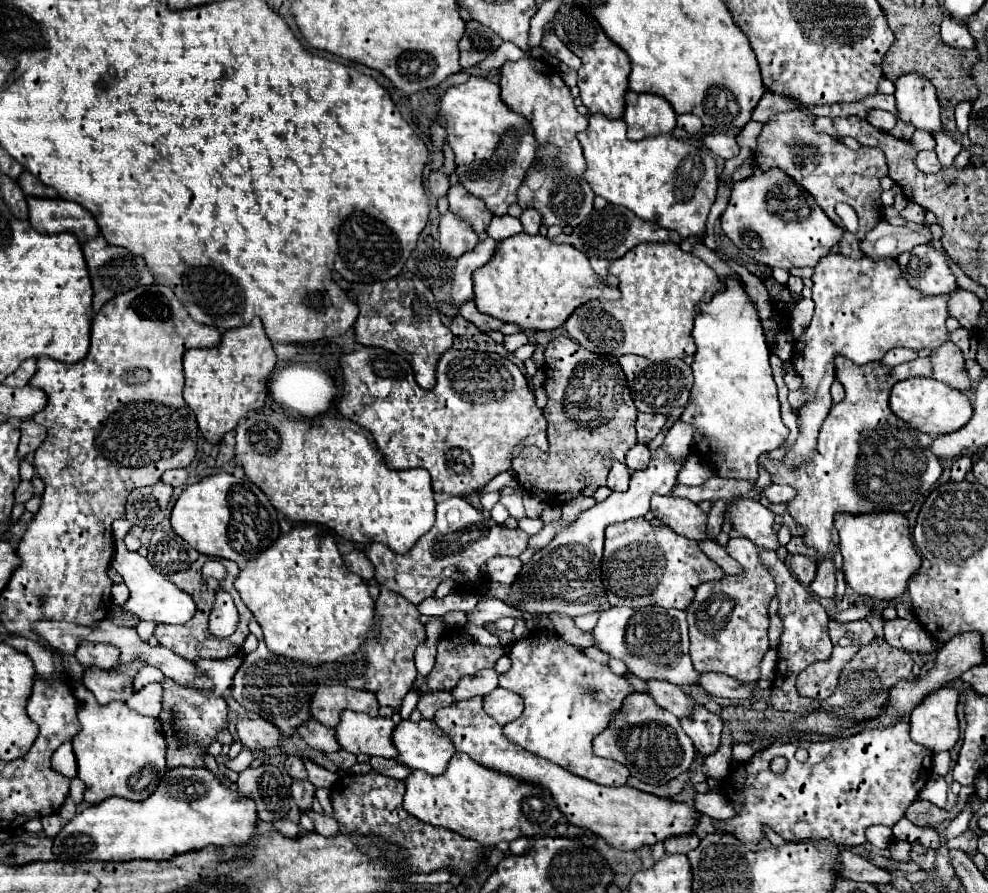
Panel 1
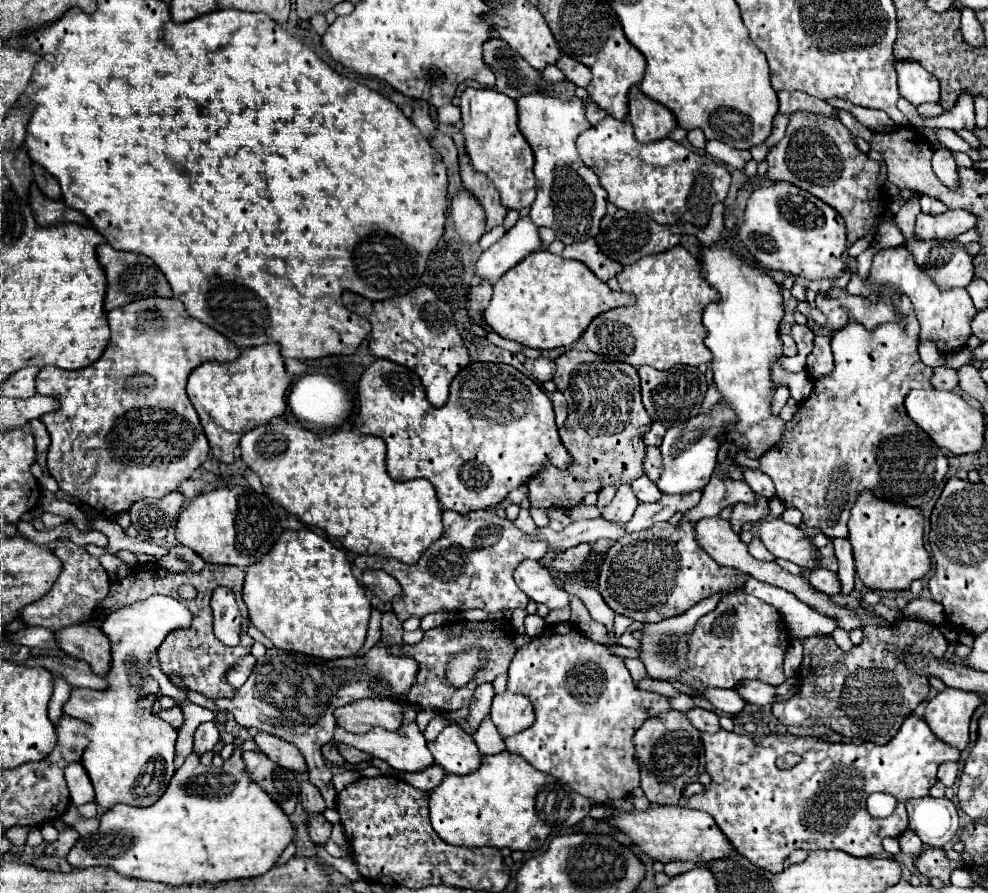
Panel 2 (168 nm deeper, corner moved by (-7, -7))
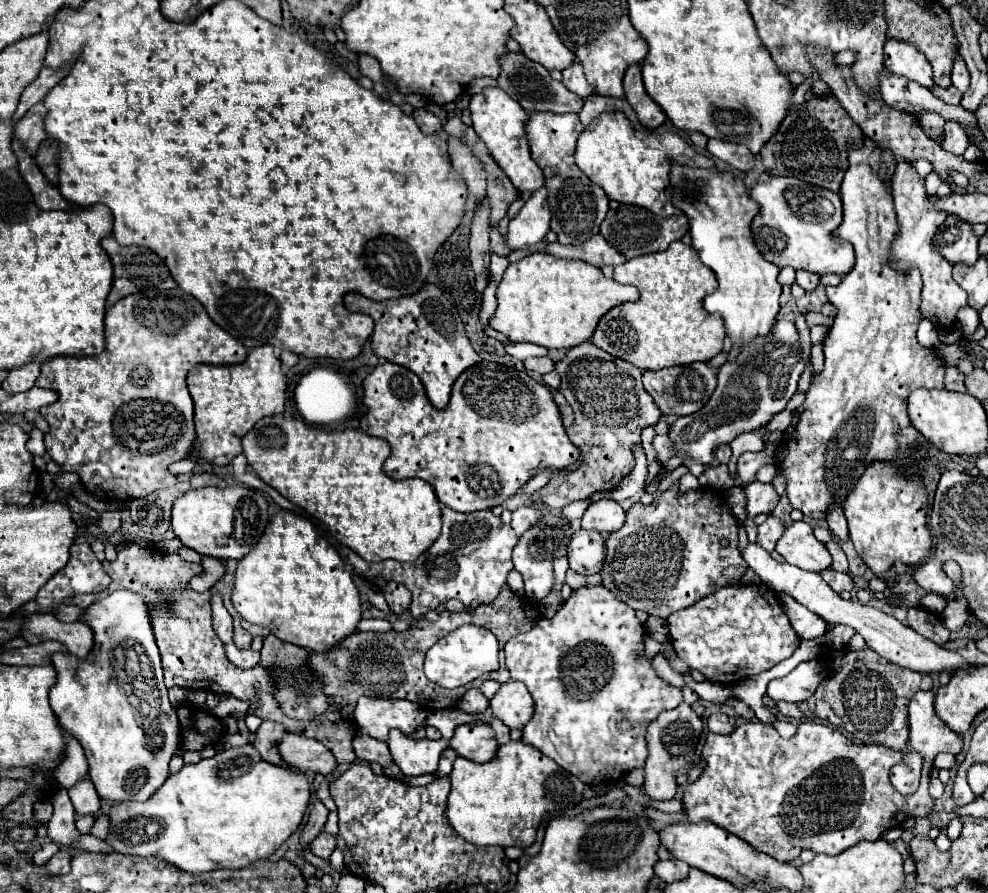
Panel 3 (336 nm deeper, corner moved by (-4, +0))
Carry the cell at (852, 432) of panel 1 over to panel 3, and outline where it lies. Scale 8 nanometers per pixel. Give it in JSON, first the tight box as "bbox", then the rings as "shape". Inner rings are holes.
{"bbox":[779,139,945,519],"shape":[[[863,139],[863,145],[861,147],[849,147],[849,169],[845,171],[845,177],[843,177],[843,183],[841,183],[841,199],[843,199],[843,223],[841,227],[837,229],[837,235],[847,239],[853,247],[855,247],[855,257],[857,257],[857,263],[853,267],[851,273],[847,273],[841,281],[841,285],[837,287],[827,287],[827,297],[829,301],[839,309],[837,317],[835,317],[835,323],[833,327],[829,329],[829,335],[827,339],[823,341],[823,353],[825,353],[825,369],[815,377],[815,381],[811,383],[809,391],[807,391],[807,399],[801,403],[801,407],[793,413],[795,415],[795,423],[785,431],[785,443],[787,443],[787,455],[785,459],[781,461],[779,465],[779,473],[787,477],[787,497],[789,497],[789,503],[793,505],[793,509],[799,509],[805,517],[813,517],[813,519],[825,519],[825,513],[827,513],[827,507],[831,503],[843,503],[845,497],[849,495],[849,491],[855,487],[857,479],[863,475],[865,467],[871,463],[871,461],[891,461],[891,463],[899,463],[901,467],[905,467],[905,473],[907,477],[913,477],[913,475],[925,475],[925,467],[927,467],[927,459],[929,459],[929,453],[927,453],[927,439],[909,423],[909,417],[907,417],[907,397],[911,391],[915,389],[943,389],[943,375],[945,375],[945,365],[943,361],[939,359],[939,355],[935,353],[935,349],[929,349],[929,347],[923,347],[919,345],[917,337],[915,337],[915,331],[917,331],[917,325],[921,321],[921,273],[917,269],[911,269],[909,273],[901,273],[897,269],[891,267],[889,263],[889,255],[891,255],[891,243],[895,239],[895,235],[899,233],[899,223],[897,223],[897,217],[895,217],[895,209],[893,209],[893,197],[891,197],[891,189],[887,187],[887,183],[893,179],[895,175],[895,155],[887,149],[881,149],[879,145],[875,145],[871,139]]]}

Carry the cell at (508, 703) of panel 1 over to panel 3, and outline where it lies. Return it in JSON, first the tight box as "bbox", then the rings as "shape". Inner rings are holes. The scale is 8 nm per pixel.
{"bbox":[491,681,535,729],"shape":[[[507,681],[493,697],[491,709],[509,729],[523,729],[535,713],[535,703],[521,681]]]}

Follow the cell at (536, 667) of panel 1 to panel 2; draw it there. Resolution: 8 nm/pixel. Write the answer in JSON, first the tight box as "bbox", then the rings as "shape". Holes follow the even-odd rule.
{"bbox":[506,622,668,804],"shape":[[[570,622],[552,624],[546,630],[518,648],[508,668],[508,690],[520,692],[532,702],[536,720],[524,732],[506,738],[506,750],[568,784],[594,804],[624,800],[640,786],[632,734],[646,718],[668,710],[668,700],[638,690],[622,658],[592,642]]]}

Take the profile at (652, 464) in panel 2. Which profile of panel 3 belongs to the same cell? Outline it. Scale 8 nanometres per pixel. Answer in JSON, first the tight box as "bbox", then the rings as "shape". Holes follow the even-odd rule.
{"bbox":[653,435,675,463],"shape":[[[657,435],[657,437],[653,439],[653,447],[655,447],[657,459],[659,459],[661,463],[667,463],[667,461],[675,455],[675,447],[673,447],[669,435]]]}

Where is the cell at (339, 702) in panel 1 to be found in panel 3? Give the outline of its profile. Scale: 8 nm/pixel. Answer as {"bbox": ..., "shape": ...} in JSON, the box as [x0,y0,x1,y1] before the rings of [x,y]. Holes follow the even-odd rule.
{"bbox":[355,697,427,741],"shape":[[[361,697],[355,707],[357,727],[373,739],[387,741],[389,731],[397,729],[411,735],[415,729],[427,725],[427,711],[405,699],[369,699]]]}

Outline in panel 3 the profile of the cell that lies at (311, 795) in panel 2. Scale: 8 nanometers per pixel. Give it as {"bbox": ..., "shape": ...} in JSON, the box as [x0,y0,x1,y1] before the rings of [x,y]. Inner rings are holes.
{"bbox":[301,801,329,849],"shape":[[[315,801],[311,805],[311,813],[309,813],[307,825],[301,831],[301,845],[303,845],[303,849],[309,849],[311,841],[323,831],[327,815],[329,815],[329,811],[325,811],[325,805],[321,805],[321,801]]]}

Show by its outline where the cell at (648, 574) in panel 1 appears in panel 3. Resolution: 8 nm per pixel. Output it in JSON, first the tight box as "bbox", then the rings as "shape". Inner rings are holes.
{"bbox":[601,483,747,619],"shape":[[[673,483],[651,505],[635,503],[627,511],[625,525],[607,537],[607,557],[601,571],[603,585],[623,603],[663,619],[721,587],[739,583],[747,571],[737,549],[739,521],[731,513],[725,493],[715,487],[697,487],[675,497],[677,489],[679,483]],[[723,537],[731,541],[729,547],[721,547]]]}

